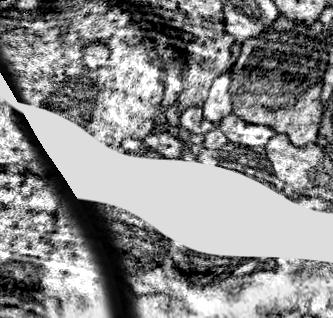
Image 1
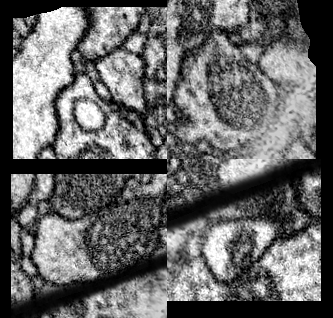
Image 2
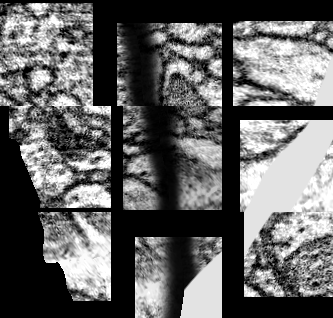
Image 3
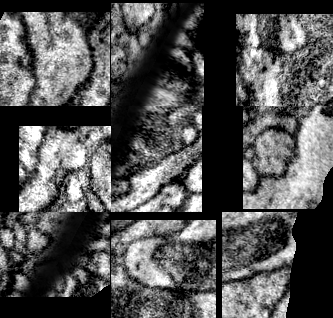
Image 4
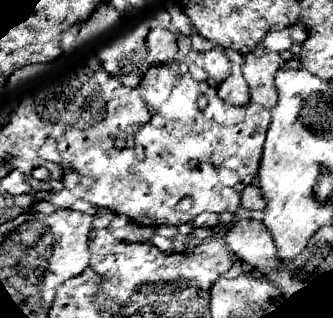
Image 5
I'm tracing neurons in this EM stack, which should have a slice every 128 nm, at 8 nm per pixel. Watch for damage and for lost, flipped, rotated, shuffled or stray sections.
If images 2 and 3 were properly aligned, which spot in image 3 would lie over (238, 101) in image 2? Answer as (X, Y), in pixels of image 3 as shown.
(311, 257)

